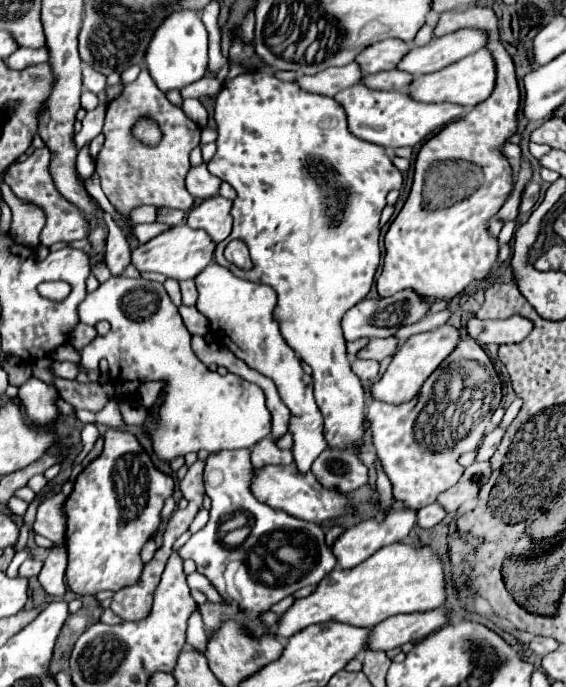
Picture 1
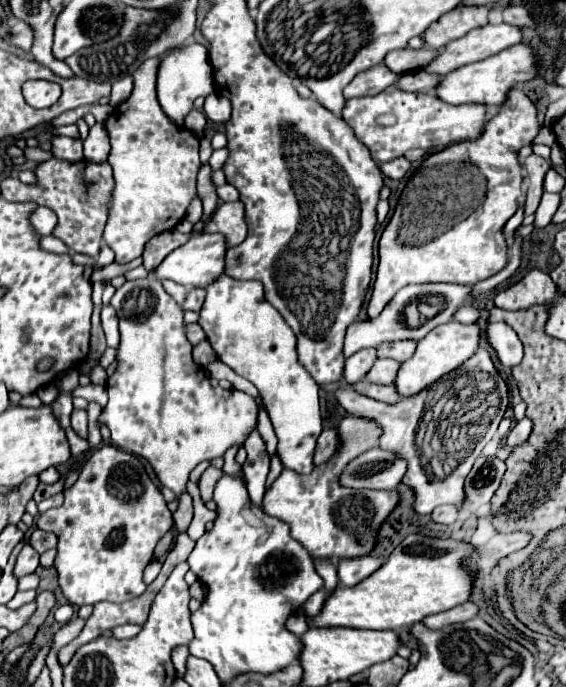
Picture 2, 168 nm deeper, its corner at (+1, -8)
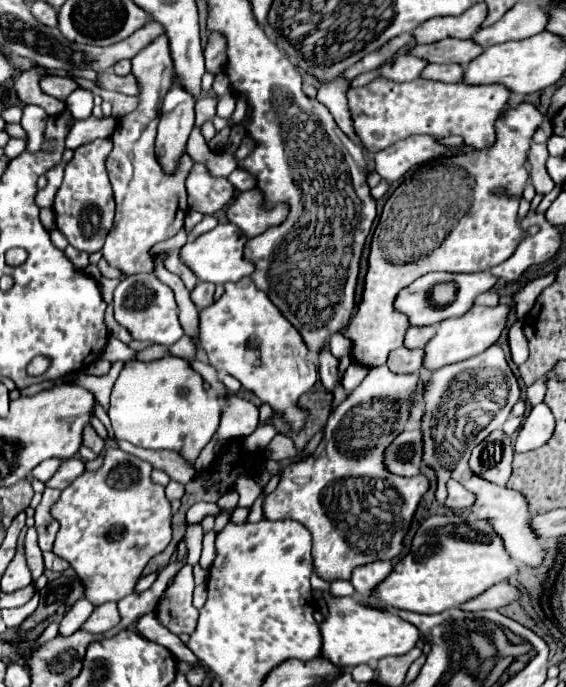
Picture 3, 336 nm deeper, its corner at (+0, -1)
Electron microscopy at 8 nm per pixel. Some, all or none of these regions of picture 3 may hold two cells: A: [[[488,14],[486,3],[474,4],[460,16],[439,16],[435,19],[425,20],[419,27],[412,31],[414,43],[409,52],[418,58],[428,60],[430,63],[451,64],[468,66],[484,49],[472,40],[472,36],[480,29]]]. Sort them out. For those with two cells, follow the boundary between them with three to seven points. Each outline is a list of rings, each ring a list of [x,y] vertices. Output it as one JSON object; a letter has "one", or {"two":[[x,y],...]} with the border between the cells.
{"A":{"two":[[471,38],[445,37],[431,43],[413,45]]}}

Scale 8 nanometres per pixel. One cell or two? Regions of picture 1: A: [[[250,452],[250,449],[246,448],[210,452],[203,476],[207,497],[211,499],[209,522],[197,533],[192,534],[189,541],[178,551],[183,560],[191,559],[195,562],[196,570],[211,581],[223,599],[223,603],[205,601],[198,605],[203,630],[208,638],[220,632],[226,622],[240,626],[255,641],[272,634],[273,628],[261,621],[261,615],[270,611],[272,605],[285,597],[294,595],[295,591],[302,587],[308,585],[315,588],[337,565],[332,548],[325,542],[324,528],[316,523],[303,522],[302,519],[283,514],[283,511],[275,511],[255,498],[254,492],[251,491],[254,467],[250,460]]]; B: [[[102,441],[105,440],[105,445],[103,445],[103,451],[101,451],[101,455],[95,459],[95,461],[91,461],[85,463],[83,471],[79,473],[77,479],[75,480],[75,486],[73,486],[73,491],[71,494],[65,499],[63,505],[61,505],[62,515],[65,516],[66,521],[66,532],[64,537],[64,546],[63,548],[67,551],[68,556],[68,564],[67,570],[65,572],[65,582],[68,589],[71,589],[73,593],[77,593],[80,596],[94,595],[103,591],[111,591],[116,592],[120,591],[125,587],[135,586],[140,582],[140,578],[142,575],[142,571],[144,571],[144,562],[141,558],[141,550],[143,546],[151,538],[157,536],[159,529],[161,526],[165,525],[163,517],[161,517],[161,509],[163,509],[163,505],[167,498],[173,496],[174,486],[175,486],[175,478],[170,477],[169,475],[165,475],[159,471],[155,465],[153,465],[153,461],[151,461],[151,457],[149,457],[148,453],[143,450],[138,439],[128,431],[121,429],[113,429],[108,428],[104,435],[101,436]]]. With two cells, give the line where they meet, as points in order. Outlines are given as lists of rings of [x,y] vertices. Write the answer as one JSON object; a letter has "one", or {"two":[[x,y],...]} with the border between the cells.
{"A":"one","B":"one"}

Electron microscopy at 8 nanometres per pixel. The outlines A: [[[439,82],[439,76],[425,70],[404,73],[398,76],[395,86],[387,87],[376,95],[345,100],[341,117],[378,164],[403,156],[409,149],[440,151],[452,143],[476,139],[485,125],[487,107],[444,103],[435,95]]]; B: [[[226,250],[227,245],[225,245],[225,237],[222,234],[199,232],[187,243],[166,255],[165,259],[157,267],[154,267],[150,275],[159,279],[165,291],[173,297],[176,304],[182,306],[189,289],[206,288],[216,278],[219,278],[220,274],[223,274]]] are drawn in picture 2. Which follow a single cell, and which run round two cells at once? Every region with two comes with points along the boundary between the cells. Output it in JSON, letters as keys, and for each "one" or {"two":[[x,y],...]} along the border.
{"A":{"two":[[394,86],[410,92],[434,93]]},"B":{"two":[[161,281],[163,279],[175,281],[187,290]]}}

